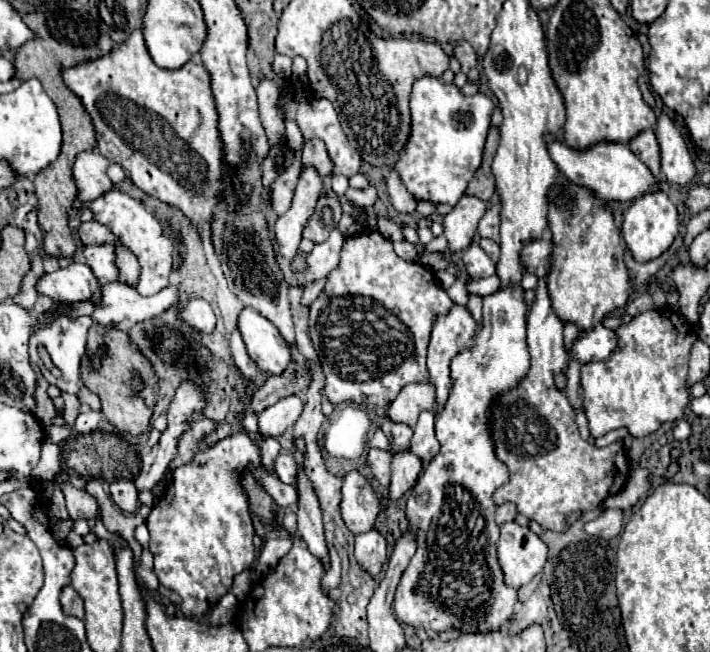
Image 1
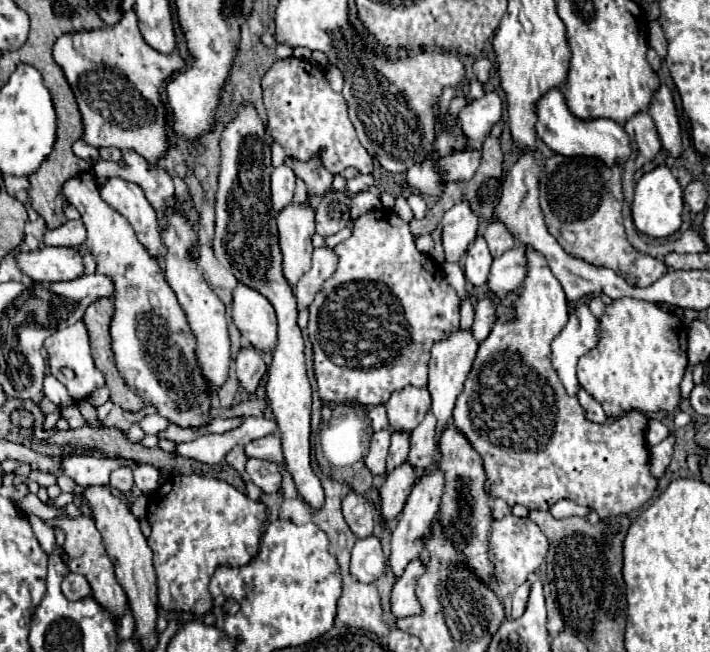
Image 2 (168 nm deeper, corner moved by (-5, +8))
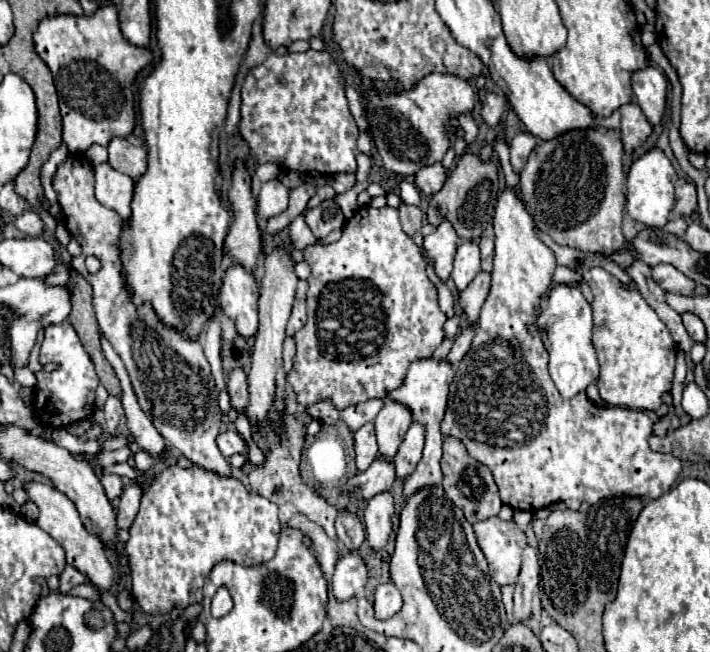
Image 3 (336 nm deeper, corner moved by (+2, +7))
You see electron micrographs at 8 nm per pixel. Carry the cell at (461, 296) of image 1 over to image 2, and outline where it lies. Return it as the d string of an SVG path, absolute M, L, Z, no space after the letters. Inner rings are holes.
M465 299L461 305L461 329L469 329L473 325L473 305L471 299Z

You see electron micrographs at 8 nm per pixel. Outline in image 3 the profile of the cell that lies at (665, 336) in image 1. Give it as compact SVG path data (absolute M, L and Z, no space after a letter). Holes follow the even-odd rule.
M582 270L582 278L594 294L592 344L600 364L598 390L602 400L610 406L658 410L662 406L662 394L672 390L676 344L670 330L636 288L622 290L620 282L606 270Z

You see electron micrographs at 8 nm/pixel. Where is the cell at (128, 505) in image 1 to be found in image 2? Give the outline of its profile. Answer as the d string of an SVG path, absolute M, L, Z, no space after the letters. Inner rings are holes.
M127 467L115 469L115 471L111 473L109 485L111 485L113 489L119 489L121 493L129 493L131 487L133 487L133 471L127 469Z

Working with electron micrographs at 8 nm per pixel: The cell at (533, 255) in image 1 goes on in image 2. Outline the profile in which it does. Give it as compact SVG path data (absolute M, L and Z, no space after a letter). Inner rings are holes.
M515 247L515 249L507 251L505 255L501 255L499 259L493 261L491 271L489 271L489 279L487 279L489 291L497 299L503 299L509 293L519 291L525 273L527 273L525 249L523 247Z

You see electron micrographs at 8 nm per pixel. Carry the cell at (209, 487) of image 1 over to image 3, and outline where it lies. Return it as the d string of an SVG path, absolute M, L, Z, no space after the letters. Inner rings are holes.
M166 466L144 490L140 512L132 522L130 540L126 542L132 594L140 608L152 616L168 616L172 608L184 610L190 604L202 602L204 580L216 562L230 560L242 566L264 564L276 554L278 534L278 506L248 492L240 480L216 476L216 472L208 472L204 468L182 470L178 466Z

